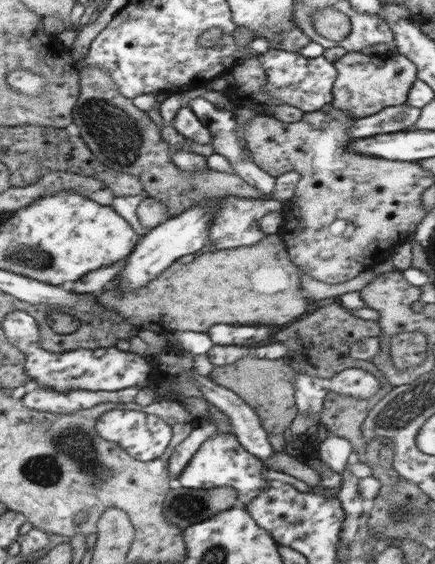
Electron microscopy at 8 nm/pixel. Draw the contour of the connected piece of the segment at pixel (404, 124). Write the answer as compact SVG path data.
M405 103L389 106L371 116L355 119L349 127L348 136L355 140L411 130L419 116L419 108L412 108Z

